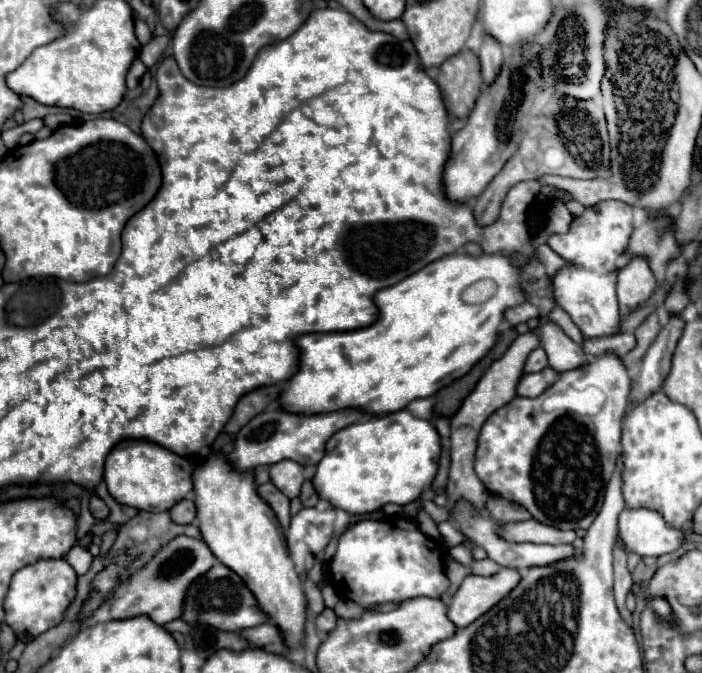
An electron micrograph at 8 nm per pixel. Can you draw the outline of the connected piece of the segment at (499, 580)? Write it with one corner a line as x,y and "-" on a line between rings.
502,567
490,577
468,575
448,601
448,617
456,627
466,627
484,615
484,611
490,611
518,583
520,573
508,567

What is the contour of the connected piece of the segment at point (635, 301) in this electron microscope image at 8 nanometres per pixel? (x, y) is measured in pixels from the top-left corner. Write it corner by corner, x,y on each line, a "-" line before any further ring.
634,257
624,269
618,271
618,303
620,313
626,317
636,307
644,305
656,289
654,273
642,257

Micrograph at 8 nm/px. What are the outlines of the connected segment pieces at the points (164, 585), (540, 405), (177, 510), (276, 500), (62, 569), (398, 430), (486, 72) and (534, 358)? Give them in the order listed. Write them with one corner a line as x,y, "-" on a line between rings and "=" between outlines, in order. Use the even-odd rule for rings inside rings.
188,535
174,537
116,591
116,595
110,599
112,619
128,619
142,613
158,625
178,619
180,599
184,599
184,587
188,587
188,583
192,583
196,575
204,575
204,571
208,571
208,567
216,563
218,559
202,539
194,539
=
606,353
582,369
562,373
546,393
536,398
514,397
512,403
494,411
480,431
474,465
476,475
490,493
520,503
540,523
586,531
602,507
604,491
620,453
620,431
628,407
630,383
630,375
620,357
=
180,501
176,503
176,507
170,509
170,519
174,523
180,523
180,525
188,525
188,523
194,523
196,519
196,507
194,507
194,501
=
274,483
260,485
258,491
260,491
260,495
272,505
274,513
276,513
278,519
280,519
280,525
282,525
284,529
288,529
288,523
290,523
290,499
288,499
=
40,559
22,567
12,575
12,583
4,599
6,623
16,633
28,633
32,637
56,627
76,597
76,579
78,577
66,559
=
396,411
388,415
368,417
364,421
352,423
332,435
332,439
326,443
326,455
316,465
314,475
314,487
322,499
332,501
336,509
344,509
348,513
372,513
380,509
386,503
406,505
432,485
436,471
438,471
438,459
440,459
440,435
434,429
434,425
426,419
418,419
408,411
=
484,35
482,47
478,51
478,59
482,65
482,77
486,83
492,83
502,67
502,45
492,39
492,35
=
538,347
538,349
534,349
534,351
530,353
530,357
526,359
524,373
538,373
538,371
542,371
546,365
548,365
548,357
546,357
544,349

